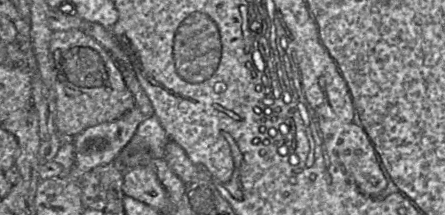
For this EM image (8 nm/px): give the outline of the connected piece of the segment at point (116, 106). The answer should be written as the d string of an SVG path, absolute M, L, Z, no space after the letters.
M81 29L52 32L50 52L55 69L54 122L61 137L72 138L88 127L113 121L135 106L111 55Z

